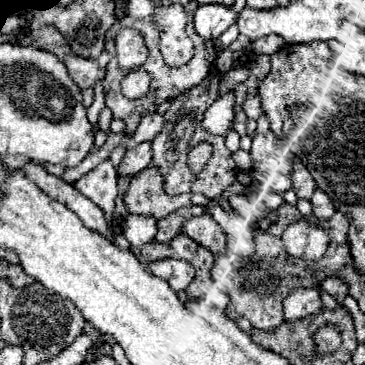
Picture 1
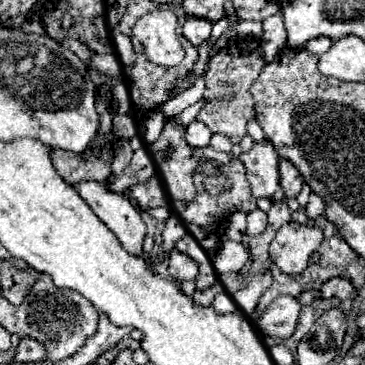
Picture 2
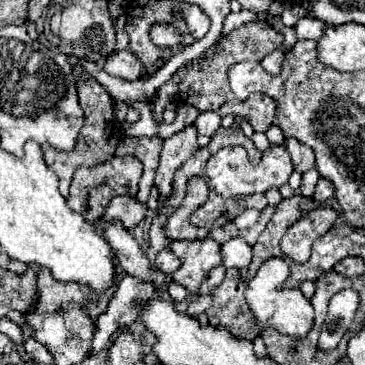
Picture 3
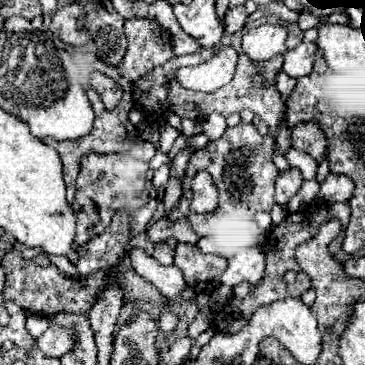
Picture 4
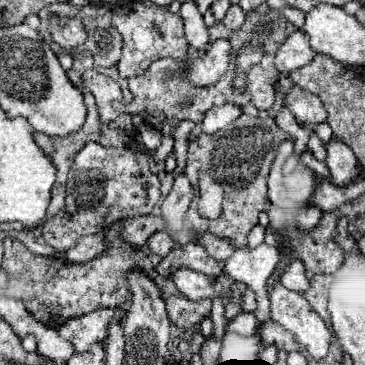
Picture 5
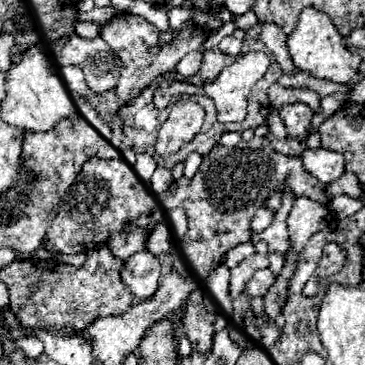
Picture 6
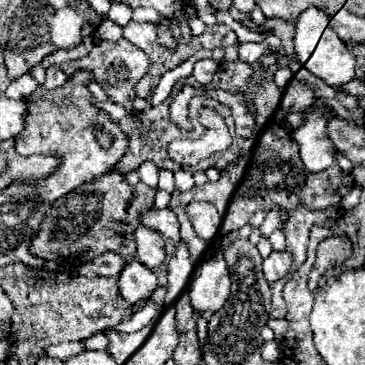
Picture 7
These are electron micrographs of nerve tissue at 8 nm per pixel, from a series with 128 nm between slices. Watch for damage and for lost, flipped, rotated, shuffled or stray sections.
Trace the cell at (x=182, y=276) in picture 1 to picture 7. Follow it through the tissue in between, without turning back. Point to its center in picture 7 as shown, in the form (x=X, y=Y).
(x=150, y=244)

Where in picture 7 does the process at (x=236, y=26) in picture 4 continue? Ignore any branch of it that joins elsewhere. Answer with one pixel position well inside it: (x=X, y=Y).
(x=248, y=52)

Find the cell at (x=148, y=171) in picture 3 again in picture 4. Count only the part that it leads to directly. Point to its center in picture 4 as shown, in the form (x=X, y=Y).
(x=142, y=217)

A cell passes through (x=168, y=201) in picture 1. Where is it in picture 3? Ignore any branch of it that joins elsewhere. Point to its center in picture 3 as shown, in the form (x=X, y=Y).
(x=129, y=210)

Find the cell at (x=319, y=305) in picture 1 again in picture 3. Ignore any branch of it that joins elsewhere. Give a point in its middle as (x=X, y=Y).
(x=287, y=310)

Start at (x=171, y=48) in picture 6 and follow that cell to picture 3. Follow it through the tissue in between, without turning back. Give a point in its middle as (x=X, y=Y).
(x=123, y=64)

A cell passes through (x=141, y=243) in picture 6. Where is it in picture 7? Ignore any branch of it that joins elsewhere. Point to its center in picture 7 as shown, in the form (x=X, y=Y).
(x=110, y=266)

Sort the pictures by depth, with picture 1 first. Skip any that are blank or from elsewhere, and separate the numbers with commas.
1, 2, 3, 4, 5, 6, 7

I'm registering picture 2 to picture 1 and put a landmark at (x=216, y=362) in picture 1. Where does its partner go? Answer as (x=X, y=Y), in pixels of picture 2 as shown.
(x=225, y=360)

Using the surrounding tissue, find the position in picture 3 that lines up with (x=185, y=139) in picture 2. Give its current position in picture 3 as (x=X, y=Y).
(x=197, y=126)

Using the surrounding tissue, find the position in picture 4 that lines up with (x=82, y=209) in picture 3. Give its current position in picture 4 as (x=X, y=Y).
(x=87, y=204)

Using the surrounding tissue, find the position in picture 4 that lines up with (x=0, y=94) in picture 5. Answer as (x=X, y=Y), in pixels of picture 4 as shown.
(x=5, y=93)

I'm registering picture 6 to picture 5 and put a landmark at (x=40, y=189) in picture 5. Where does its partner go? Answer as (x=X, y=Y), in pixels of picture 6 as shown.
(x=42, y=196)

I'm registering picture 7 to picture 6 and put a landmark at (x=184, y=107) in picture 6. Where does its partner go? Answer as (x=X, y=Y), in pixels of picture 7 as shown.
(x=201, y=108)

